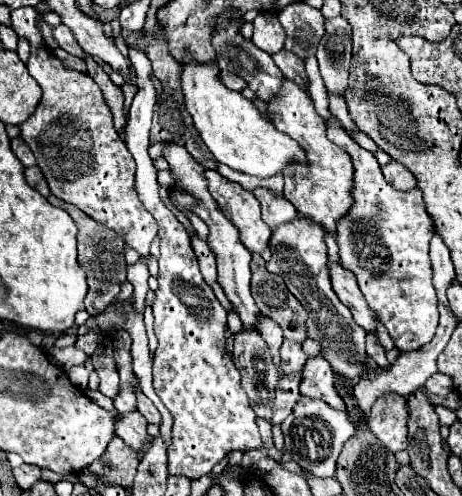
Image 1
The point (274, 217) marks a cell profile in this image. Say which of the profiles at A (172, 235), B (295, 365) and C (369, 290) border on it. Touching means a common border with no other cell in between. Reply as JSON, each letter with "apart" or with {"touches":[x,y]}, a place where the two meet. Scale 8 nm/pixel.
{"A":"apart","B":"apart","C":"apart"}

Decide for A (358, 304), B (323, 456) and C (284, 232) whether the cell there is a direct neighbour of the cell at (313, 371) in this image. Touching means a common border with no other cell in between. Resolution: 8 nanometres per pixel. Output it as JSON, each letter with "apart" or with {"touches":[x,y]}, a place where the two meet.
{"A":"apart","B":{"touches":[324,401]},"C":{"touches":[328,363]}}

